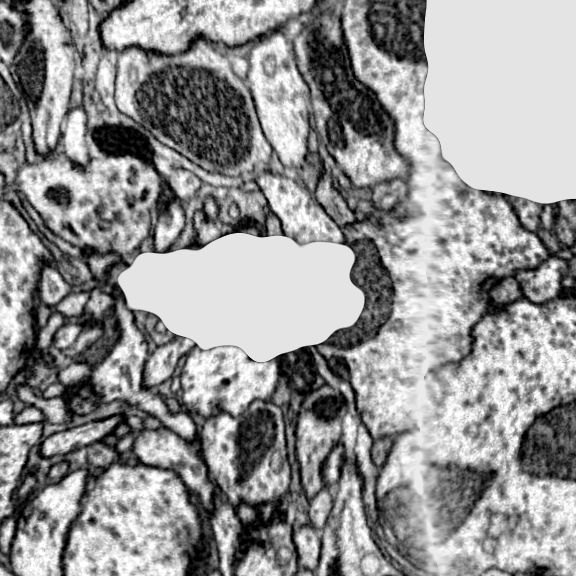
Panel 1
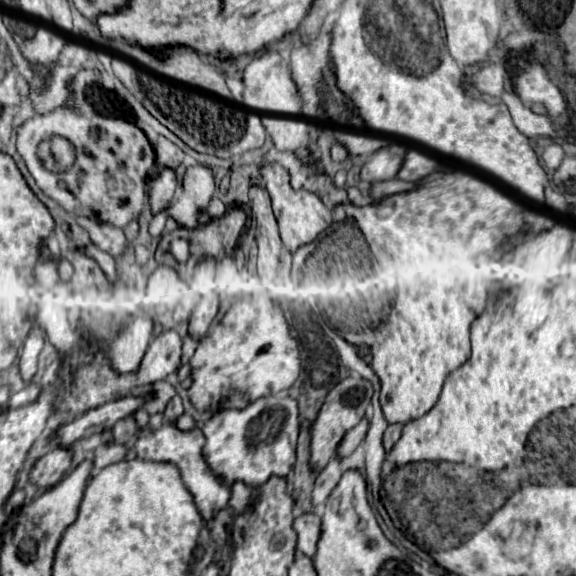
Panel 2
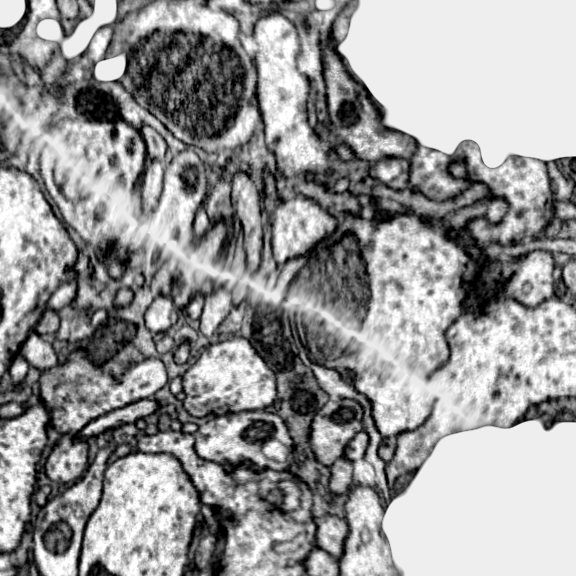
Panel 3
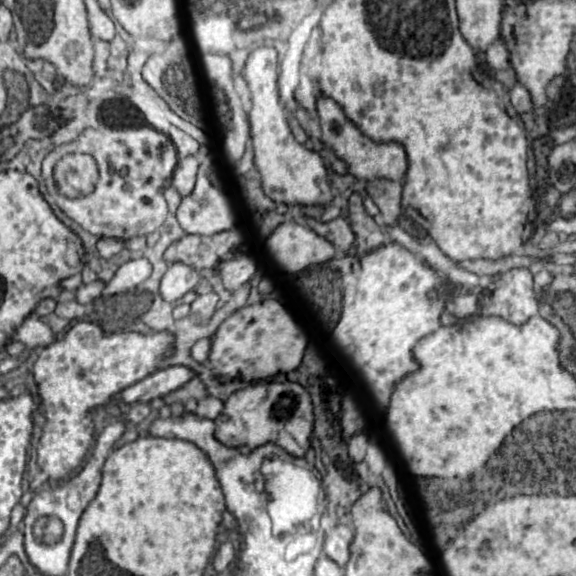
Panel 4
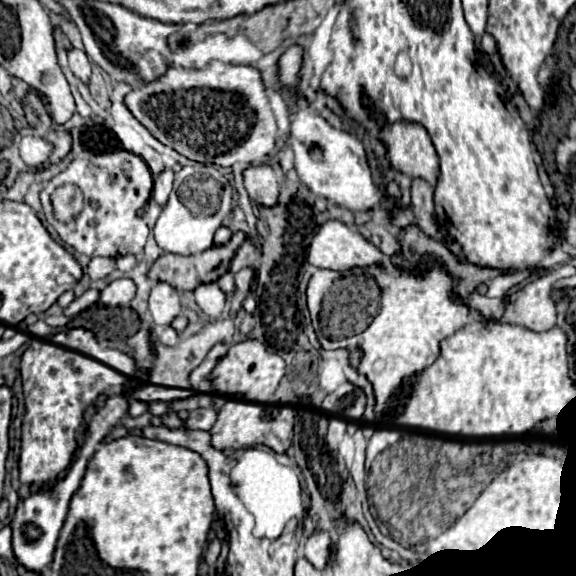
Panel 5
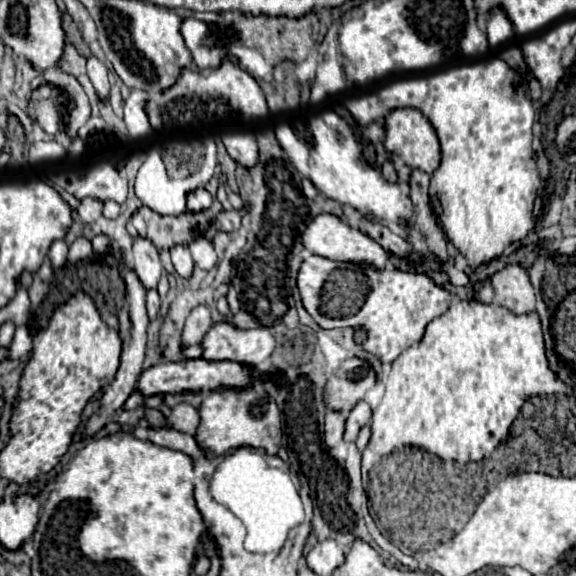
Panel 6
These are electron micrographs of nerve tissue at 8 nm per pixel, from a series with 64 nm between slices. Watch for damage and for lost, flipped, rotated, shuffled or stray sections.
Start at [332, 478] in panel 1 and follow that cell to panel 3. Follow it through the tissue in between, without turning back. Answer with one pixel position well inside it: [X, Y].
[357, 447]

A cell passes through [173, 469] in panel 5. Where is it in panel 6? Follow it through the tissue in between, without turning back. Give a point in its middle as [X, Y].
[120, 527]

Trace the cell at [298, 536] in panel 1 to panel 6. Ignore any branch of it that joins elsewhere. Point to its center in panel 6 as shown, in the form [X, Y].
[324, 558]

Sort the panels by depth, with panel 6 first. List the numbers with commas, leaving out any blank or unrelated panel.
6, 5, 4, 3, 2, 1

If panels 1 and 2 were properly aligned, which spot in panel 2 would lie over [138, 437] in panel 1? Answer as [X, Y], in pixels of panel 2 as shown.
[138, 433]

